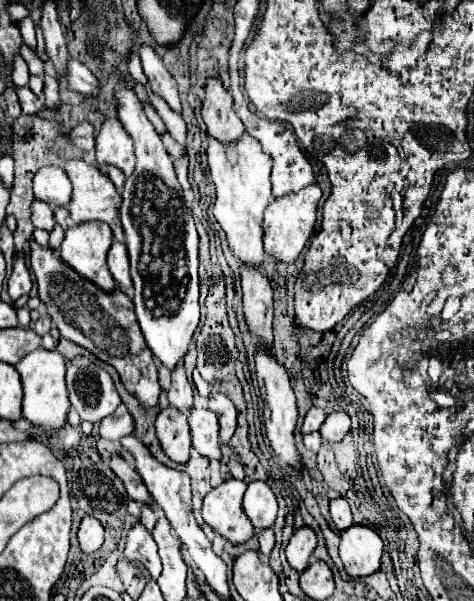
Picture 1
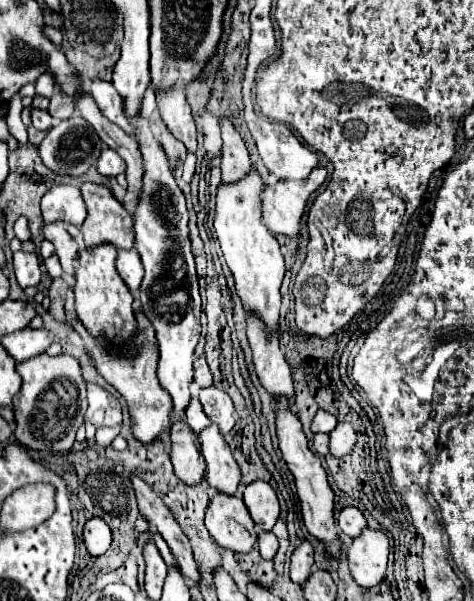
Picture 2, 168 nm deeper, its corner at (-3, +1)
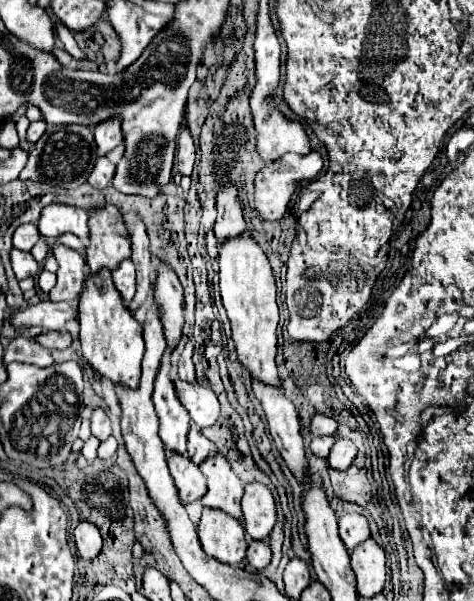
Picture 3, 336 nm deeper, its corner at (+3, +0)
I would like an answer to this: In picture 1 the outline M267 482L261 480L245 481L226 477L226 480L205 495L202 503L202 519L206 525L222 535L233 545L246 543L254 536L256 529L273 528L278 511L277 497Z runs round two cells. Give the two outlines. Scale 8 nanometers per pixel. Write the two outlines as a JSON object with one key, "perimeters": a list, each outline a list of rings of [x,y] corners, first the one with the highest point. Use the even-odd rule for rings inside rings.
{"perimeters":[[[[226,477],[222,485],[205,495],[202,503],[204,523],[233,545],[246,543],[255,533],[242,507],[246,488],[245,481]]],[[[255,480],[247,483],[242,507],[256,529],[273,528],[279,508],[274,494],[267,482]]]]}

